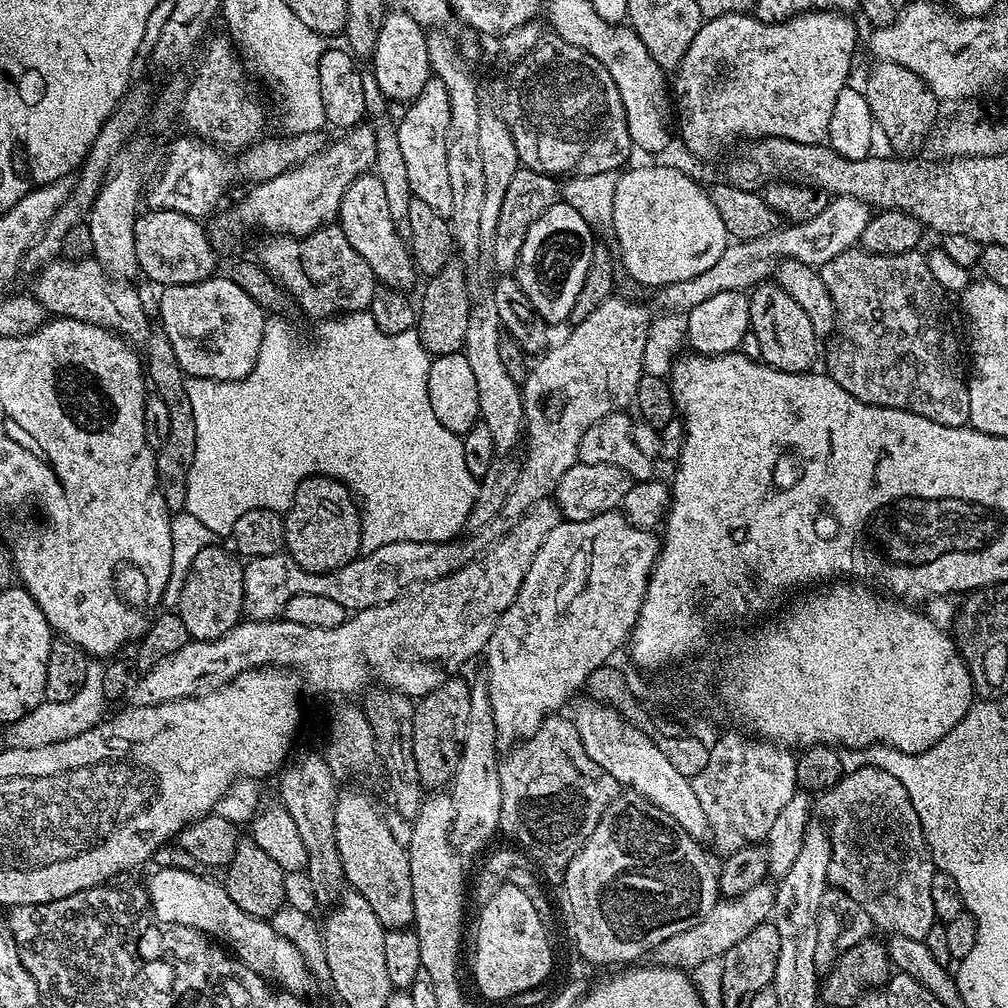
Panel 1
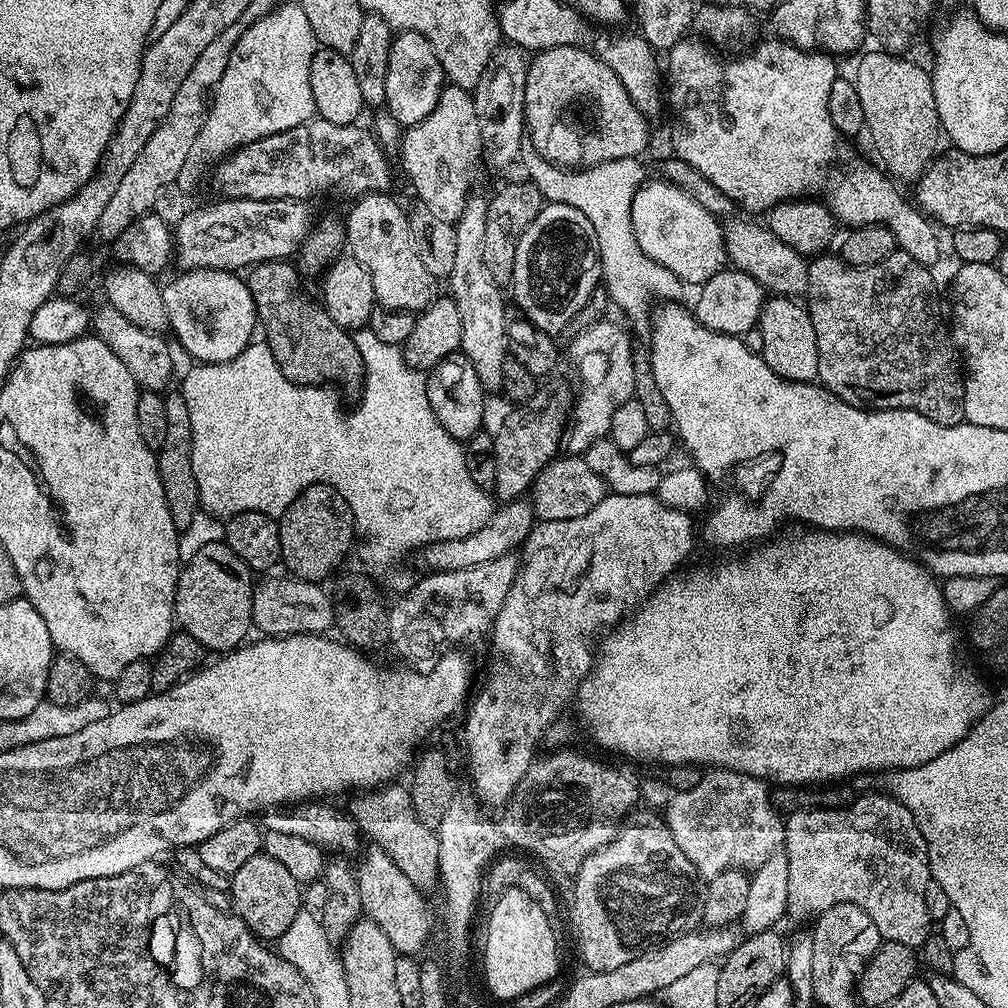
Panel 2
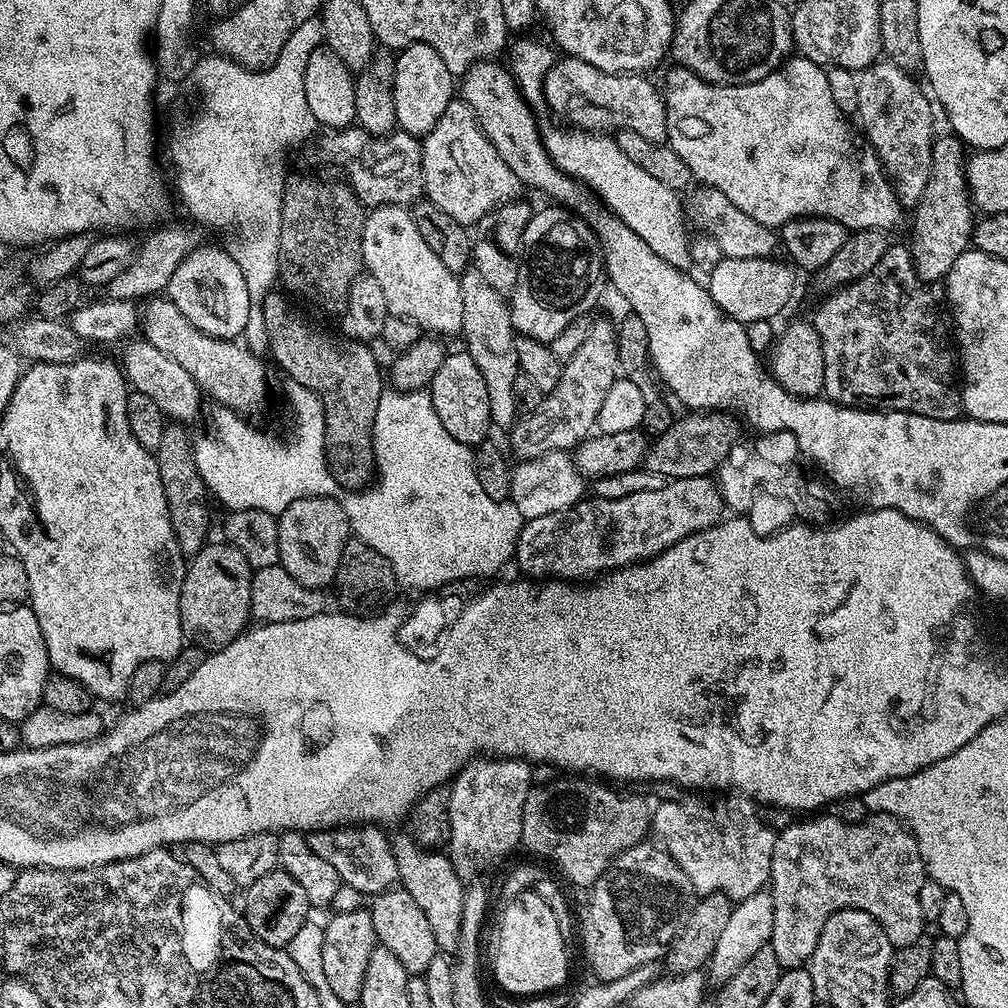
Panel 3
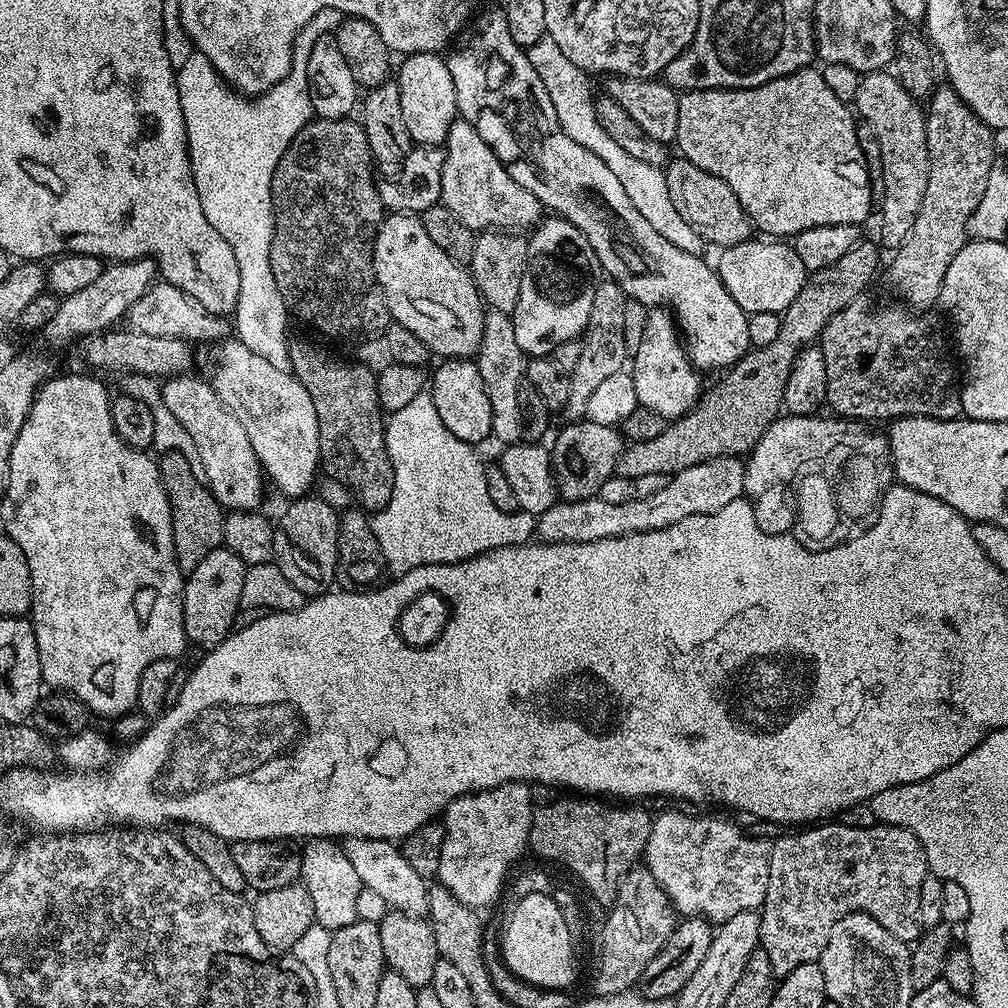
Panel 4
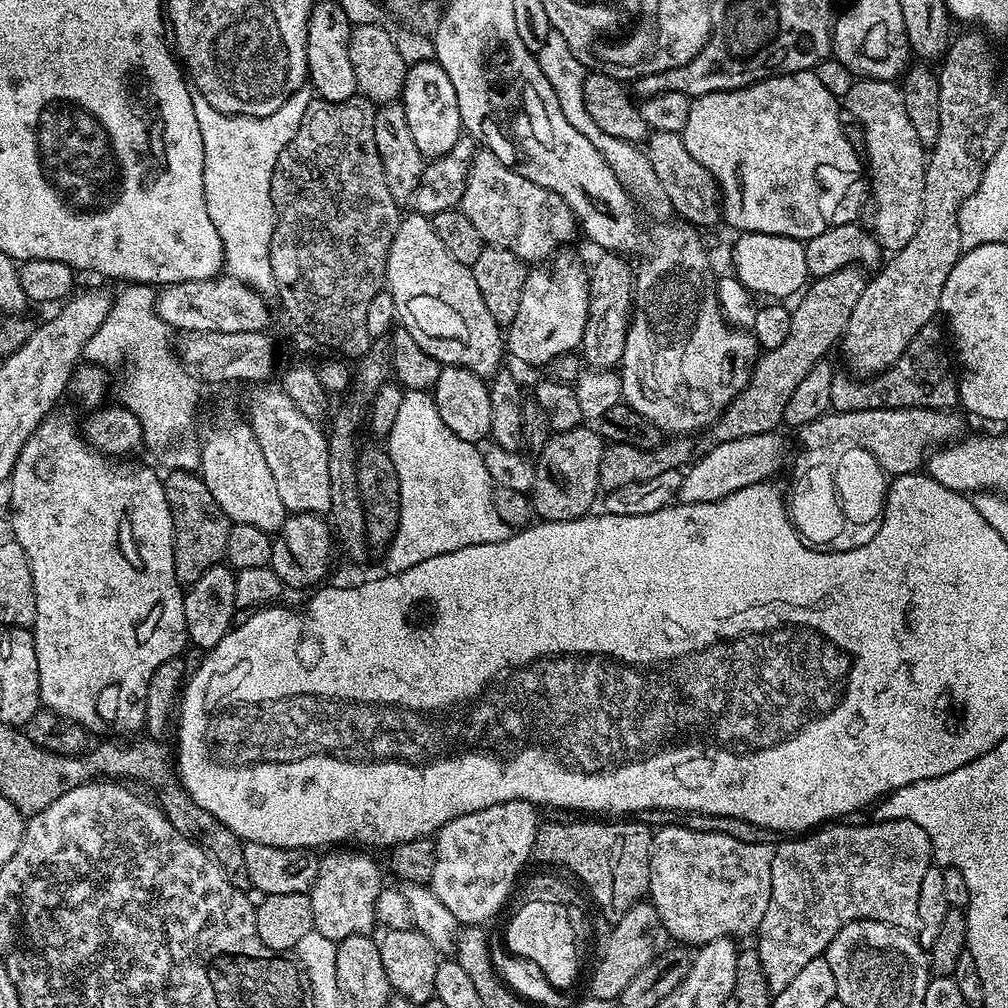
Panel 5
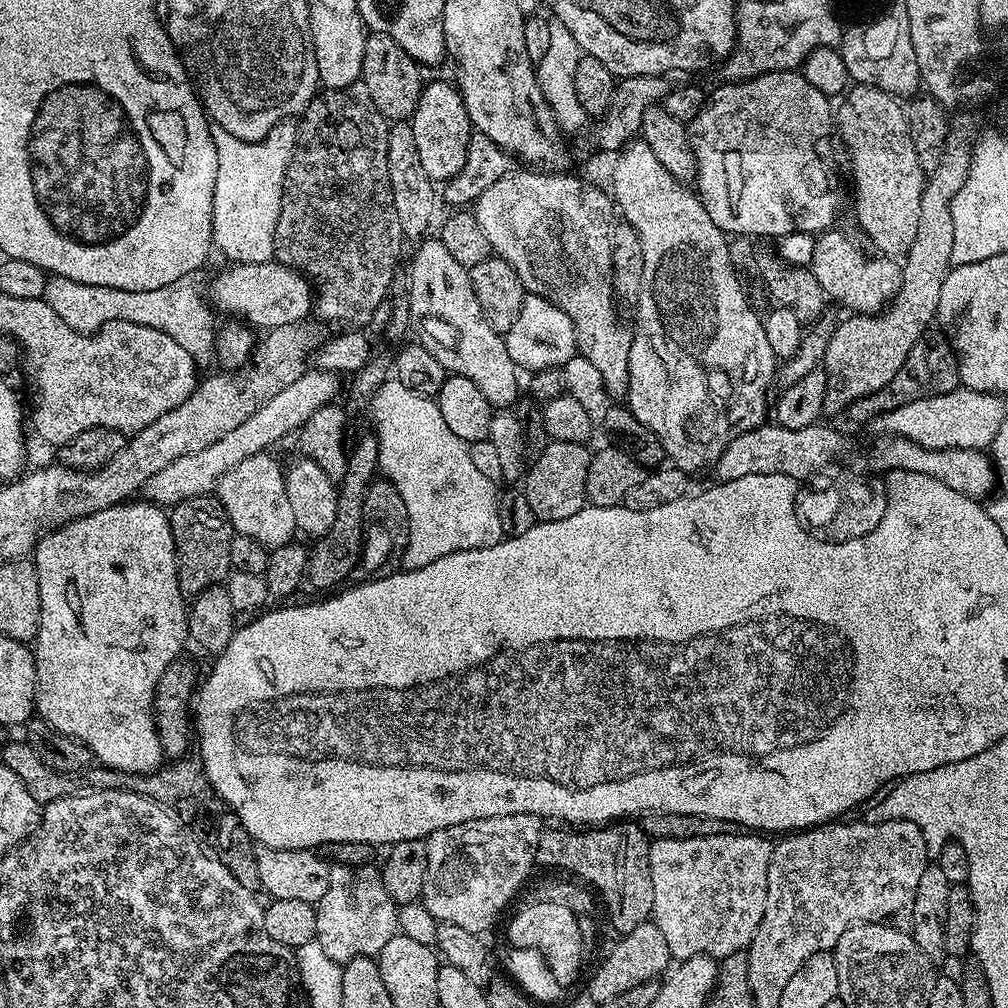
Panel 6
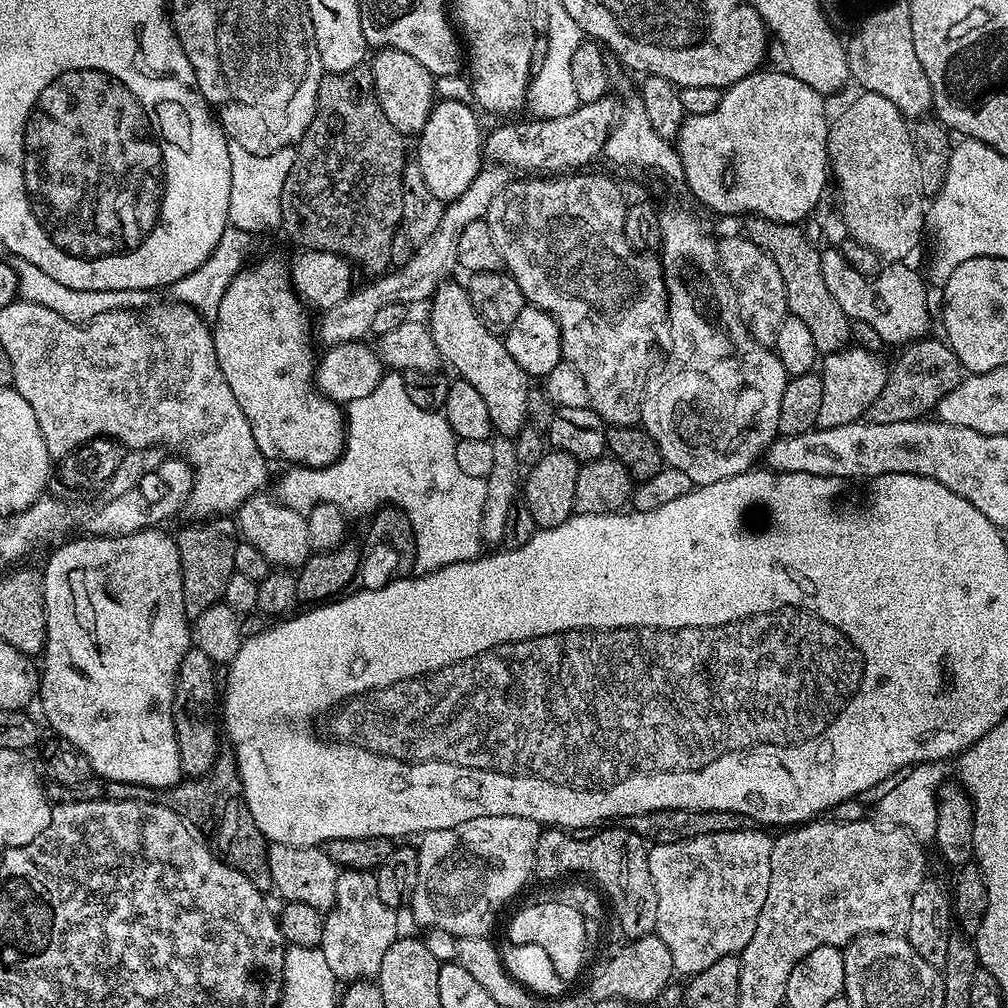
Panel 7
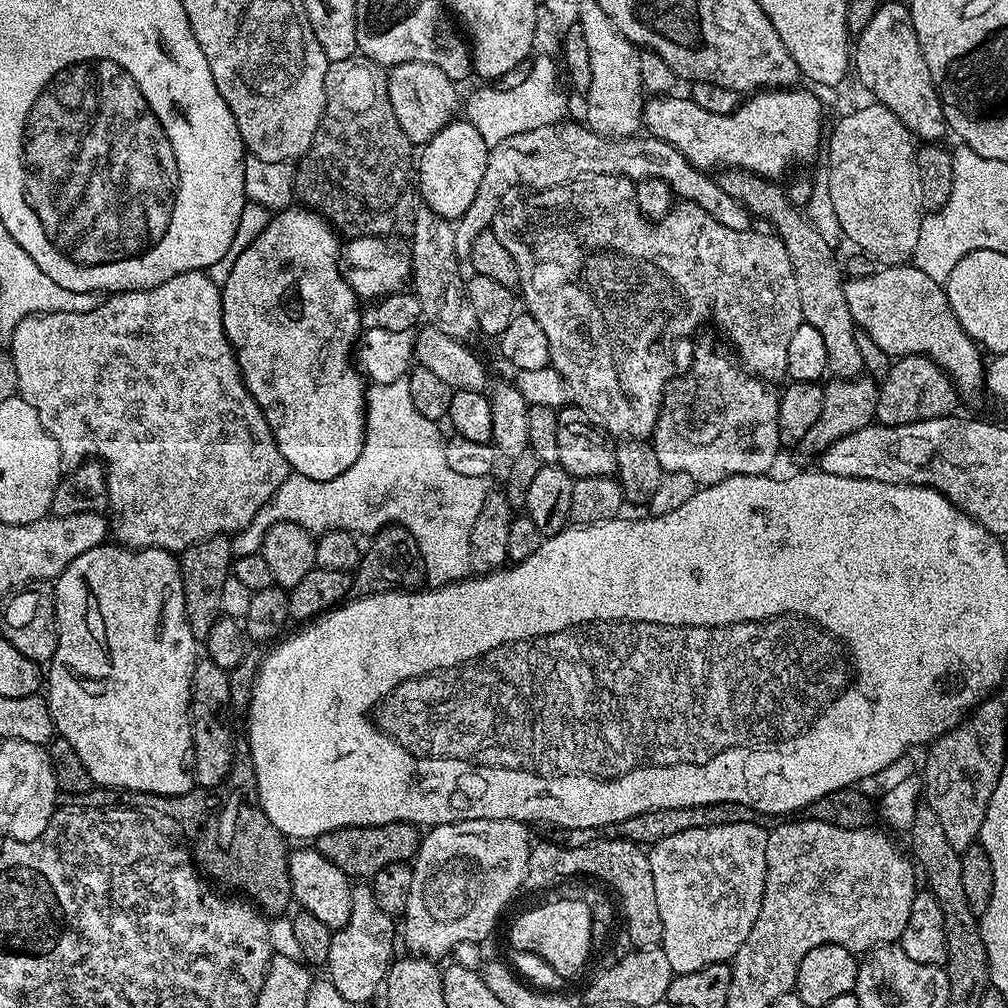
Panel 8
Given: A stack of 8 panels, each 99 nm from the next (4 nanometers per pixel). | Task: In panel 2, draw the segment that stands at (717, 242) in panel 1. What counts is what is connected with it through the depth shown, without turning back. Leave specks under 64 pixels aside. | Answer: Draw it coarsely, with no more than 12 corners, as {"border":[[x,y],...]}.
{"border":[[663,178],[632,199],[638,246],[685,285],[725,267],[721,221]]}

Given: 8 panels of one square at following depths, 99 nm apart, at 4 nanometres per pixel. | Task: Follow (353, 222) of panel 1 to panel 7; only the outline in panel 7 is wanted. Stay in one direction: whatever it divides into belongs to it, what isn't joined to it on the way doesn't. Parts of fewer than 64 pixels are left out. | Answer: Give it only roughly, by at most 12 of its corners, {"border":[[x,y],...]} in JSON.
{"border":[[463,283],[430,297],[439,357],[486,402],[493,433],[529,423],[530,378]]}

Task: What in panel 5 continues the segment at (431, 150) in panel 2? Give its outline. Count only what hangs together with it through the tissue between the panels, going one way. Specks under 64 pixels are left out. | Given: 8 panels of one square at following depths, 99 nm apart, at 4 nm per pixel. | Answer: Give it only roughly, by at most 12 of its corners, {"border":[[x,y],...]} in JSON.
{"border":[[487,150],[458,207],[485,245],[547,261],[578,236],[561,196]]}

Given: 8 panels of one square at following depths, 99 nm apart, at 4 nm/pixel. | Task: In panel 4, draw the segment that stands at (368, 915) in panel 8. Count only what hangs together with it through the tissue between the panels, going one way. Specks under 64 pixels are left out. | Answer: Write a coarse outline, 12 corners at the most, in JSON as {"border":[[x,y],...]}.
{"border":[[335,839],[300,852],[300,875],[315,923],[329,930],[357,920],[362,887]]}

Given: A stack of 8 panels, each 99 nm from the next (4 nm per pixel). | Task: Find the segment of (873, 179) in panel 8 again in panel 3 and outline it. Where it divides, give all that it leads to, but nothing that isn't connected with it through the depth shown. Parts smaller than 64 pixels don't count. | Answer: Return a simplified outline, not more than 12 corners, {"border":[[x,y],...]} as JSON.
{"border":[[887,62],[858,76],[858,119],[901,205],[932,169],[929,93]]}

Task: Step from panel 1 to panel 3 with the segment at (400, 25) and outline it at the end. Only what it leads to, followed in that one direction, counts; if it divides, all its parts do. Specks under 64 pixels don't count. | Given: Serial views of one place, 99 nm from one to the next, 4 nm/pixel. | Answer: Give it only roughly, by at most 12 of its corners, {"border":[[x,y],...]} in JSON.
{"border":[[434,46],[399,49],[394,114],[423,138],[454,99]]}

